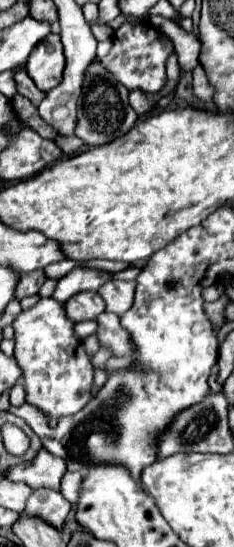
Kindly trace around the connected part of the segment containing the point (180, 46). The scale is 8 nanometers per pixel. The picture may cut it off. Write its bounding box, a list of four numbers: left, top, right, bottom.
[151,16,201,72]

